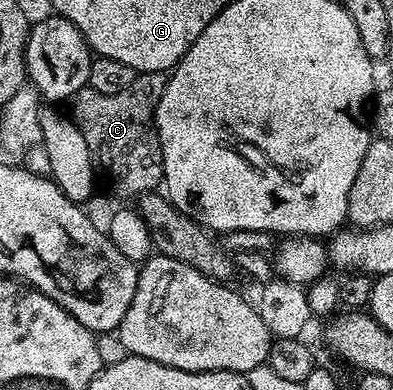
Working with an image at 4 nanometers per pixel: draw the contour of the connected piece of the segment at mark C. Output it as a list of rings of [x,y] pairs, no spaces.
[[[162,72],[139,73],[124,92],[104,96],[104,92],[83,88],[72,99],[72,117],[80,132],[84,132],[97,173],[110,178],[118,194],[141,196],[157,191],[163,185],[164,164],[154,113],[160,104],[160,96],[164,96],[166,80],[167,75]]]

